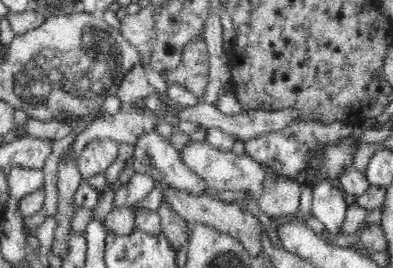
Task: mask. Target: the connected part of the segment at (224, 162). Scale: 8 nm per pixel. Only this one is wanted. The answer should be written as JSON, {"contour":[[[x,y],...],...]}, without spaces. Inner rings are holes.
{"contour":[[[190,141],[184,147],[184,157],[182,157],[182,151],[180,150],[180,158],[182,158],[182,162],[186,167],[188,165],[200,167],[200,169],[190,169],[190,171],[200,175],[206,182],[207,187],[217,189],[218,192],[226,190],[250,191],[252,197],[258,197],[261,193],[262,183],[264,183],[264,177],[266,177],[266,169],[246,153],[236,155],[233,151],[222,152],[215,149],[210,143],[193,143]]]}

